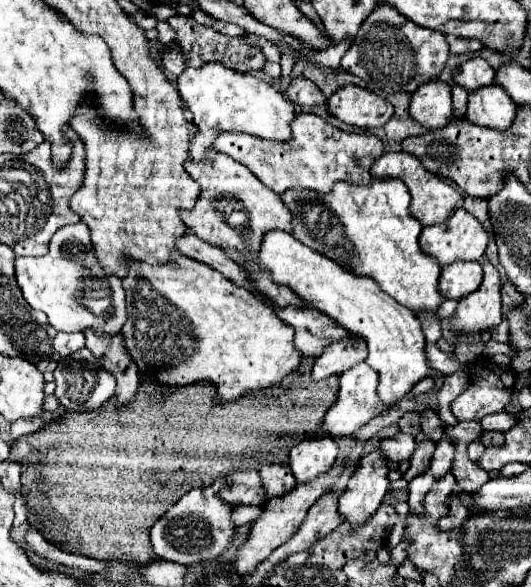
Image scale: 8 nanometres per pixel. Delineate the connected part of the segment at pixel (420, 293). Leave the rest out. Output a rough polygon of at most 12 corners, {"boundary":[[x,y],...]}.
{"boundary":[[404,182],[288,190],[294,236],[434,314]]}

